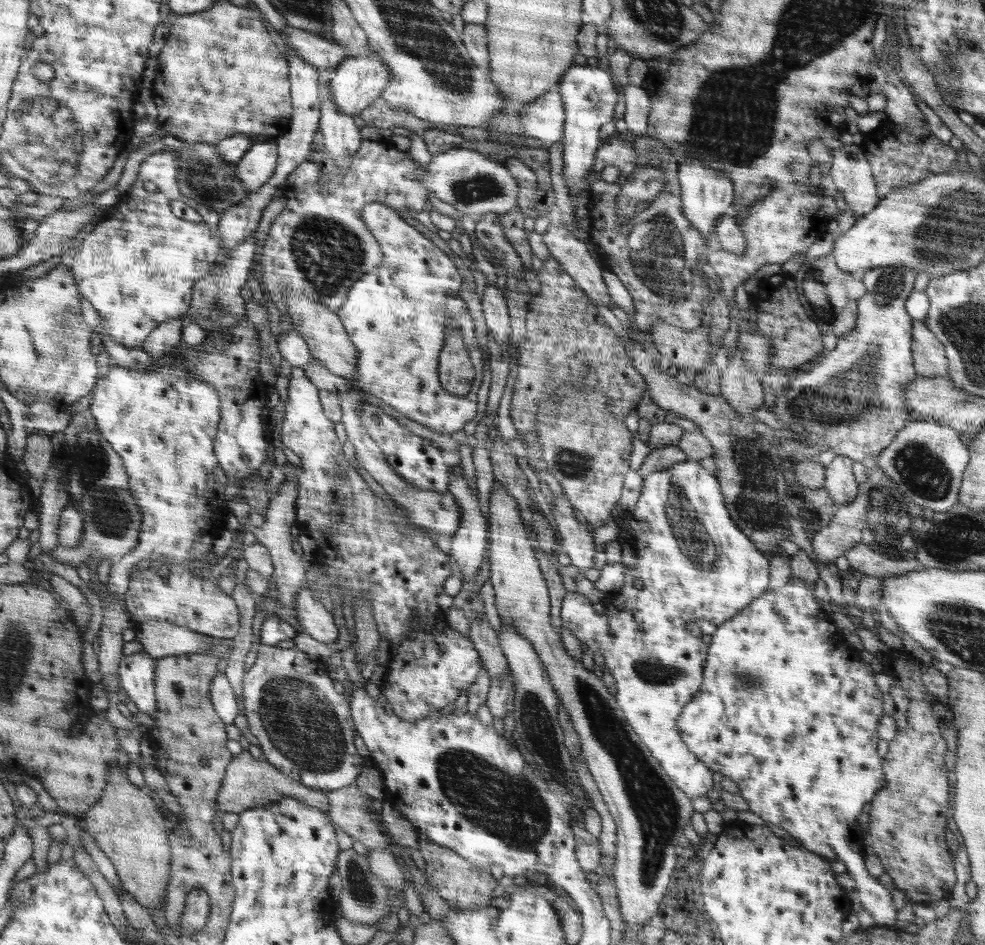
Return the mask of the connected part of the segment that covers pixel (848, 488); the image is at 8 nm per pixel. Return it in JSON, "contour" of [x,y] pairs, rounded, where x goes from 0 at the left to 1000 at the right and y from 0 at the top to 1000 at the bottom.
{"contour":[[[849,481],[847,487],[838,493],[836,515],[849,534],[863,533],[870,524],[872,512],[865,501],[866,487],[859,481]]]}

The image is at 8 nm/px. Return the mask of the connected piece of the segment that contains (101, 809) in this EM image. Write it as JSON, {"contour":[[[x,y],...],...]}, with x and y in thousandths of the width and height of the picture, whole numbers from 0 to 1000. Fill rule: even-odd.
{"contour":[[[119,810],[113,811],[109,832],[102,846],[86,861],[87,880],[96,887],[99,897],[117,916],[126,942],[150,965],[160,965],[166,940],[173,935],[173,895],[169,870],[158,857],[154,844],[132,830]],[[156,906],[156,910],[154,910]]]}

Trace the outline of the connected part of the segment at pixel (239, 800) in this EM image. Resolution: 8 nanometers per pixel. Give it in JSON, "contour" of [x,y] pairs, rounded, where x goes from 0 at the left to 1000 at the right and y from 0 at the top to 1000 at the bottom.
{"contour":[[[252,793],[238,800],[238,804],[230,811],[229,823],[221,838],[221,857],[230,860],[248,859],[270,850],[282,849],[286,843],[297,844],[313,853],[324,855],[330,860],[333,857],[333,846],[330,836],[309,832],[306,828],[286,819],[271,804],[260,804]]]}

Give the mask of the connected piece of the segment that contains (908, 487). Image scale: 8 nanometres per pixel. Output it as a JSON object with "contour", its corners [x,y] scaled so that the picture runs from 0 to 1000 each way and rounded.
{"contour":[[[926,446],[913,455],[910,463],[892,480],[889,491],[899,498],[910,516],[936,539],[962,542],[974,532],[979,496],[983,493],[984,473],[975,467],[975,457],[952,446]]]}

